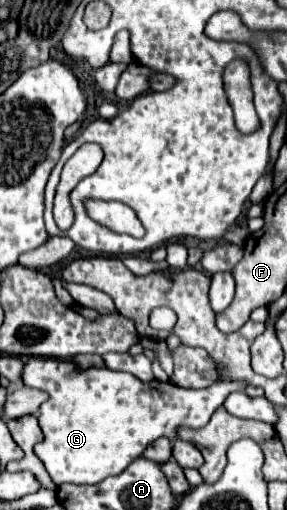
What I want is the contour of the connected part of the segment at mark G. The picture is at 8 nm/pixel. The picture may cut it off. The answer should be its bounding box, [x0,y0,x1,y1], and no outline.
[22,358,244,486]

